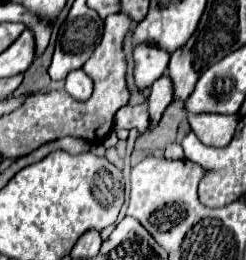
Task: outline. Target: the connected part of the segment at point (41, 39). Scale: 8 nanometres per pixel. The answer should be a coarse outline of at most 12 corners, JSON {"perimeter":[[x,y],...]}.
{"perimeter":[[34,26],[36,52],[38,58],[48,46],[52,26]]}

